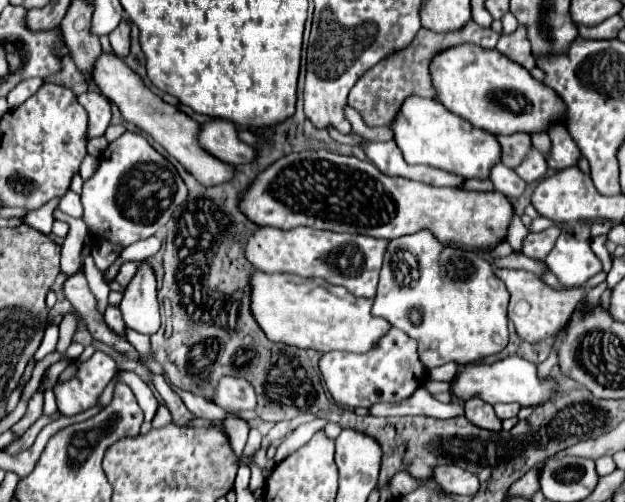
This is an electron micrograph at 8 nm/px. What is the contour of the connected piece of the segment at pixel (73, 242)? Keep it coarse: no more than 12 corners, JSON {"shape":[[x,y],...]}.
{"shape":[[59,208],[53,218],[69,224],[61,254],[61,272],[81,266],[87,228],[81,218],[71,218]]}

